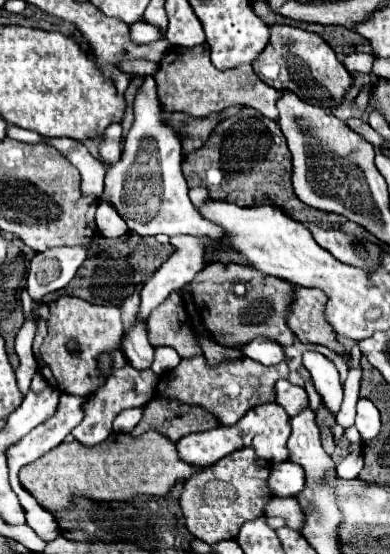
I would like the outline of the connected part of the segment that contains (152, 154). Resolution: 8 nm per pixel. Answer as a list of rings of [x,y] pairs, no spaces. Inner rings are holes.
[[[144,77],[144,85],[134,101],[134,125],[124,143],[122,159],[106,173],[104,193],[100,201],[112,203],[124,217],[130,231],[138,235],[192,235],[212,241],[226,239],[226,231],[204,219],[190,203],[188,185],[182,175],[182,147],[178,133],[162,121],[162,107],[152,77]]]

